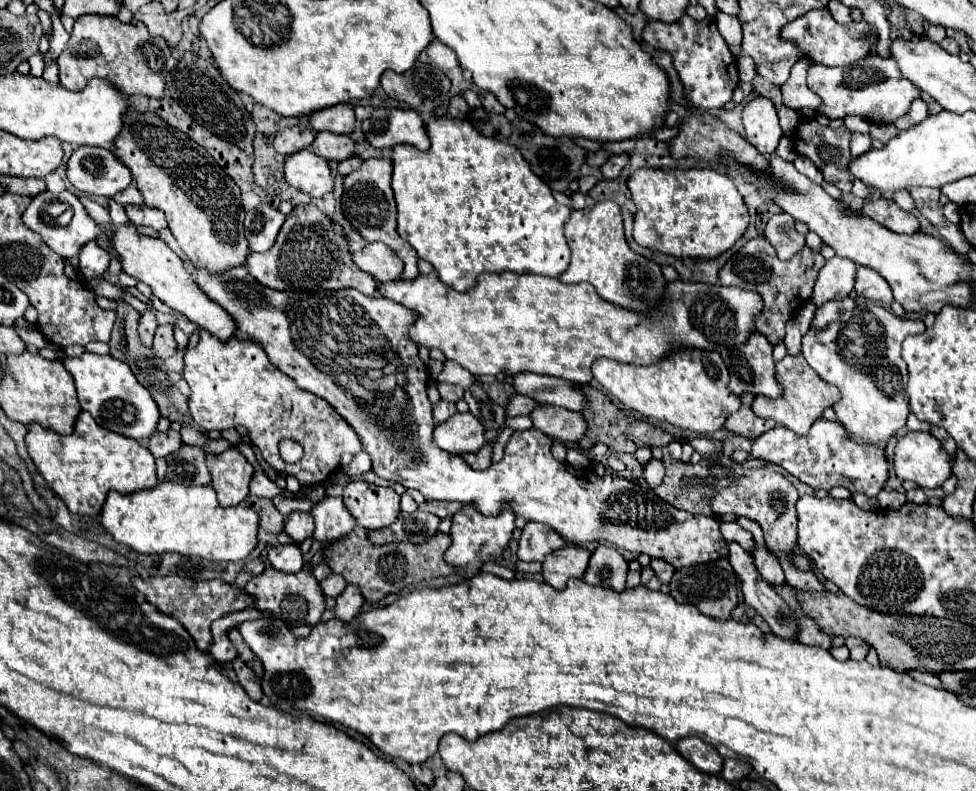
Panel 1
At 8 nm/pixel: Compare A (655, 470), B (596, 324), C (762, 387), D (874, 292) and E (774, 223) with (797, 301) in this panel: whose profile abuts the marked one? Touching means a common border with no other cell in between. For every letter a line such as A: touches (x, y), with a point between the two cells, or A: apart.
A: apart
B: touches (747, 290)
C: touches (764, 336)
D: apart
E: touches (776, 251)

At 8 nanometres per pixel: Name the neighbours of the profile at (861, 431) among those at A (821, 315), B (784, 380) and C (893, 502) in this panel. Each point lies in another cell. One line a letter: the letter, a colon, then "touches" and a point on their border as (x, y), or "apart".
A: touches (834, 321)
B: touches (822, 378)
C: apart

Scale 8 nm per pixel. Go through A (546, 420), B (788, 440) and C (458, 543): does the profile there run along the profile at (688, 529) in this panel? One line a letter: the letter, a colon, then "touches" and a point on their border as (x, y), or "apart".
A: touches (543, 432)
B: apart
C: touches (491, 514)

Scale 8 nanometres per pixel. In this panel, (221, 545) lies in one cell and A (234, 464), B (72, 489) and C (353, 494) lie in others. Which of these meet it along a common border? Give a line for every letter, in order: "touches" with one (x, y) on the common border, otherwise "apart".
A: touches (218, 501)
B: touches (123, 494)
C: apart

